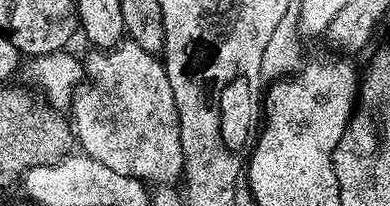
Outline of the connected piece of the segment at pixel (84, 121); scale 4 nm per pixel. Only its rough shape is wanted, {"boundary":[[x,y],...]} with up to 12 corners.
{"boundary":[[88,53],[82,155],[157,186],[183,174],[162,59]]}

